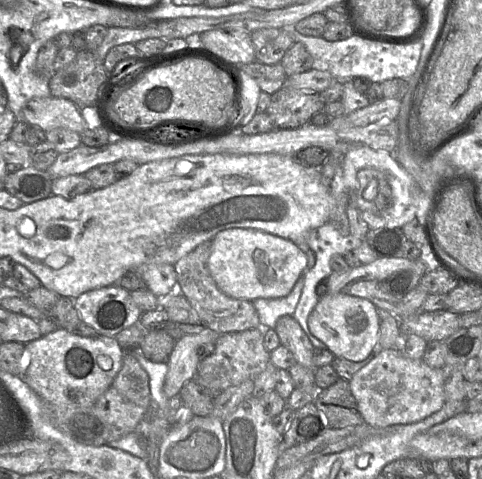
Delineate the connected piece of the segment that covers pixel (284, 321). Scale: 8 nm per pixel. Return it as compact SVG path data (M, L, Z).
M284 315L277 320L275 331L280 344L293 354L295 362L315 371L317 367L313 363L314 346L297 320L292 315Z

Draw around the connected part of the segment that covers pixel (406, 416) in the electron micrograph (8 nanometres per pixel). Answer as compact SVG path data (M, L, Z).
M396 348L377 349L371 361L353 375L349 386L363 421L376 428L420 422L445 403L441 369L428 366L423 358L406 358Z

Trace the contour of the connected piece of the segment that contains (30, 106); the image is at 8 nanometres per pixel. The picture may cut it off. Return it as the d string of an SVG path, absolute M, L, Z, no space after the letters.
M52 95L30 100L22 110L22 119L31 127L44 131L65 128L79 134L89 127L90 122L73 102Z

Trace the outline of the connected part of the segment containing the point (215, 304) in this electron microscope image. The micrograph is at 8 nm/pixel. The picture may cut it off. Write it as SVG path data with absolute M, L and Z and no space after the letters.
M207 240L199 244L174 264L177 275L176 292L186 297L206 327L220 334L259 327L259 315L254 307L253 301L230 297L216 285L207 266L211 246L212 240Z

